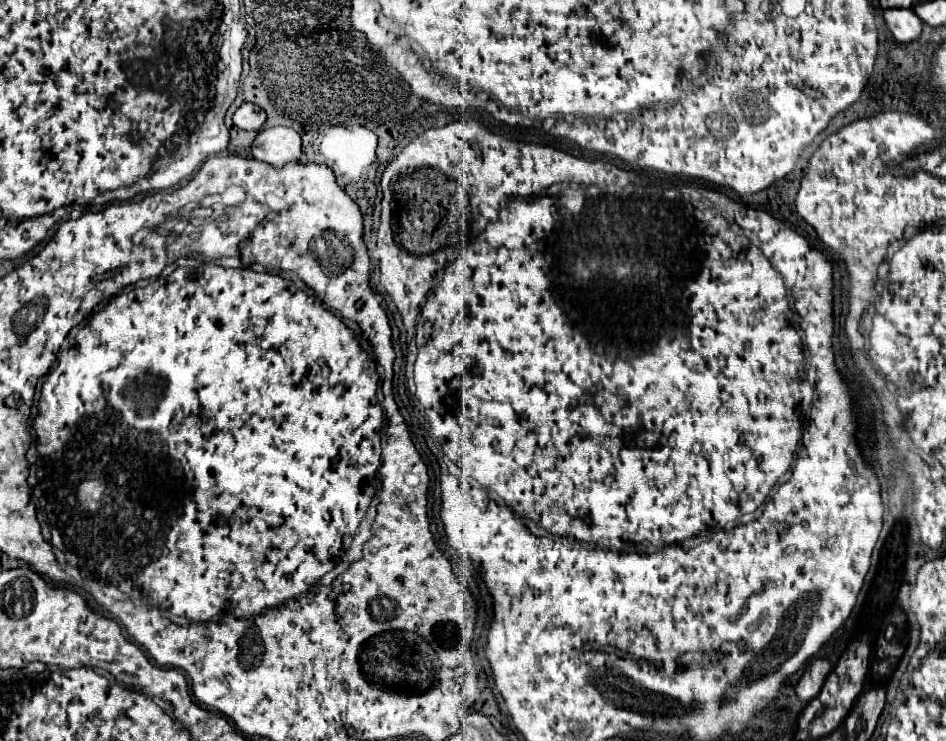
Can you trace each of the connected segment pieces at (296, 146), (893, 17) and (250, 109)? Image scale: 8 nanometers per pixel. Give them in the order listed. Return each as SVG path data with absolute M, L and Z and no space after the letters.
M285 126L263 128L251 144L251 154L255 160L271 166L295 162L301 156L301 136Z
M885 10L883 16L897 42L911 42L921 34L923 22L913 10Z
M243 102L233 114L233 124L241 130L255 130L257 132L263 128L265 120L267 120L265 112L257 104L249 104L249 102Z

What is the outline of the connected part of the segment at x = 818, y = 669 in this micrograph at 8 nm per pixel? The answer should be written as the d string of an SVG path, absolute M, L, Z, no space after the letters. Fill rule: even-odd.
M815 658L815 660L811 660L811 662L807 664L807 668L805 668L801 680L799 680L797 686L795 686L797 696L803 698L803 700L815 698L815 696L819 694L821 686L823 686L827 674L831 672L831 668L833 668L833 664L831 664L829 660L825 660L825 658Z

